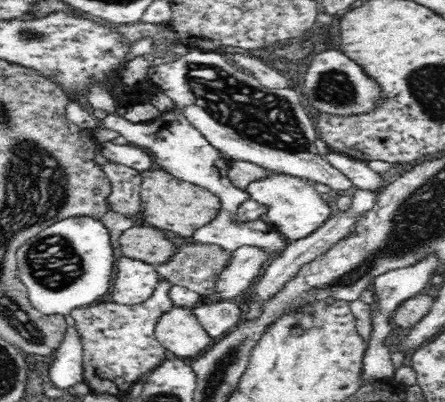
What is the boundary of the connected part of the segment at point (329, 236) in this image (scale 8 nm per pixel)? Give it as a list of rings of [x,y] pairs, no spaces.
[[[357,190],[351,197],[351,207],[349,209],[338,212],[335,211],[334,214],[325,220],[323,225],[313,231],[311,235],[305,235],[301,239],[295,241],[290,241],[270,263],[264,268],[263,275],[259,282],[255,285],[255,291],[251,301],[249,303],[249,311],[247,311],[246,318],[251,318],[251,320],[256,318],[256,315],[261,310],[261,303],[267,301],[269,297],[273,297],[275,292],[282,289],[282,285],[289,281],[296,273],[300,270],[300,267],[307,262],[313,261],[318,255],[321,255],[324,251],[327,251],[334,243],[344,240],[352,231],[356,222],[356,217],[365,210],[373,207],[375,203],[375,197],[379,195],[380,191],[369,192],[364,190]]]

